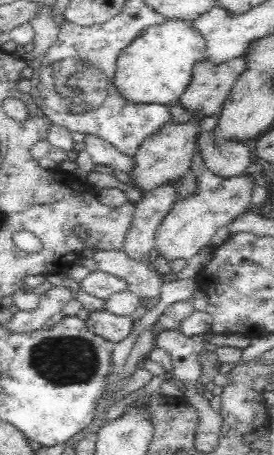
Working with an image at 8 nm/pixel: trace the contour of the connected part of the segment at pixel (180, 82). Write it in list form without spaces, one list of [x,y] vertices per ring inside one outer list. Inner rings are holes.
[[[173,20],[157,27],[147,28],[142,36],[118,55],[112,80],[114,89],[120,95],[120,99],[130,104],[174,104],[188,86],[194,64],[203,60],[202,54],[204,54],[204,43],[200,42],[200,37],[190,29],[188,22]]]

